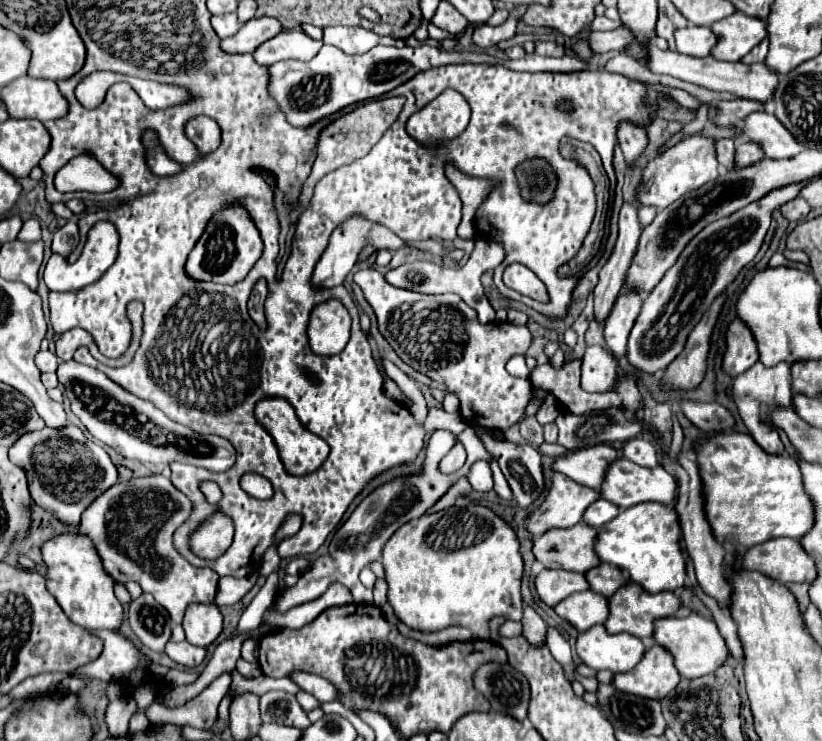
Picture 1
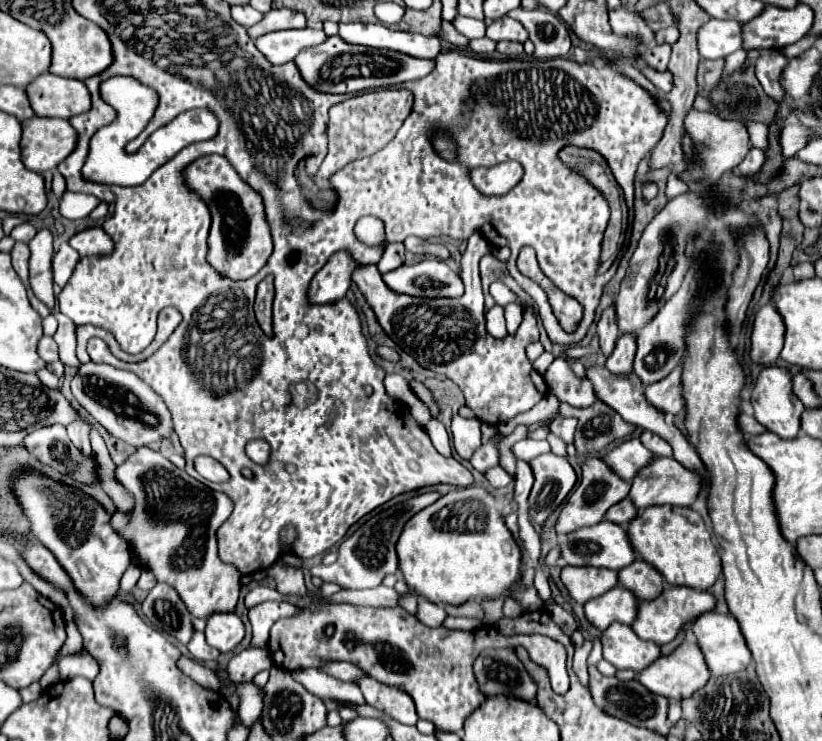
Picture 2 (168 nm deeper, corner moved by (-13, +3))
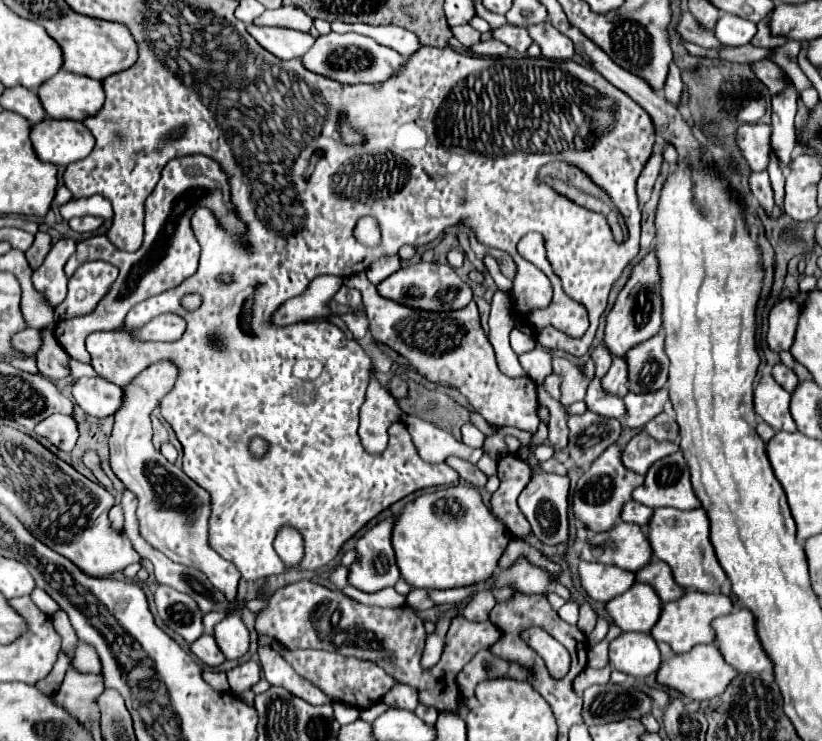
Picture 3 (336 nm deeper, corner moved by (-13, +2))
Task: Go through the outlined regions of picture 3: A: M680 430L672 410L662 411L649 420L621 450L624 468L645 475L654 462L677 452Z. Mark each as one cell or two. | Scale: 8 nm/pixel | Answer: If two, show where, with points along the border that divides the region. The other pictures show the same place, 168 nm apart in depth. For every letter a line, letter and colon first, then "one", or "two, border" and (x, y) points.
A: two, border (643, 428), (657, 440), (678, 443)

